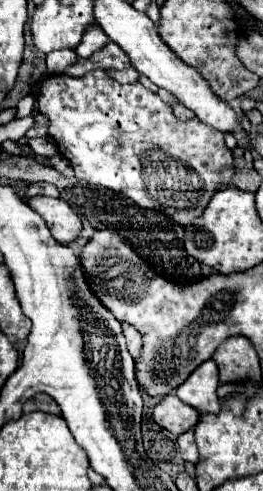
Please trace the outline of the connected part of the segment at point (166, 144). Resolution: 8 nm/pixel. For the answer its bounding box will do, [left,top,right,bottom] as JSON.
[37,70,235,226]

